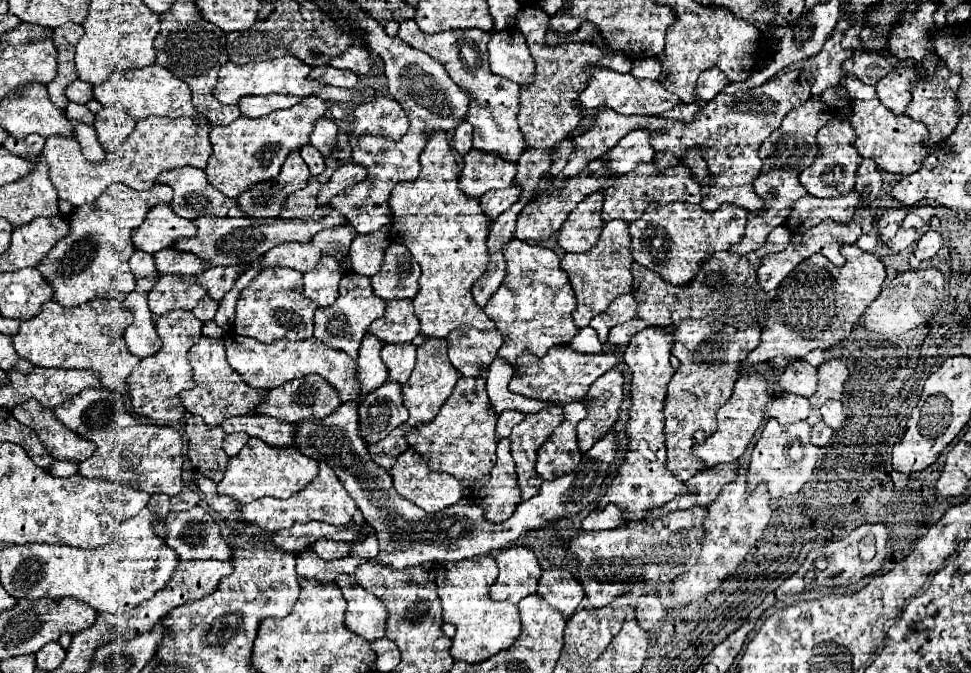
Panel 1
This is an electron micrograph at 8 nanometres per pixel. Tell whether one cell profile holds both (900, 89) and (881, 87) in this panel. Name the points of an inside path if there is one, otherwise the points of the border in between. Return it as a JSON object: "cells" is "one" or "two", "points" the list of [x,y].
{"cells":"one","points":[[891,86]]}

